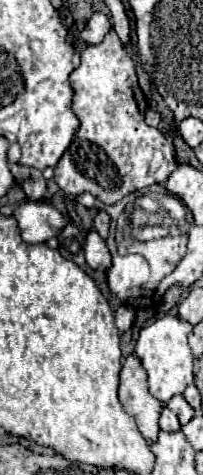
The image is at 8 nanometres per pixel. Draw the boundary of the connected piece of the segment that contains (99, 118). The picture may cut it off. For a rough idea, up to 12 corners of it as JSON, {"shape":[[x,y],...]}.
{"shape":[[114,29],[70,73],[80,127],[54,167],[114,205],[164,183],[174,147]]}

